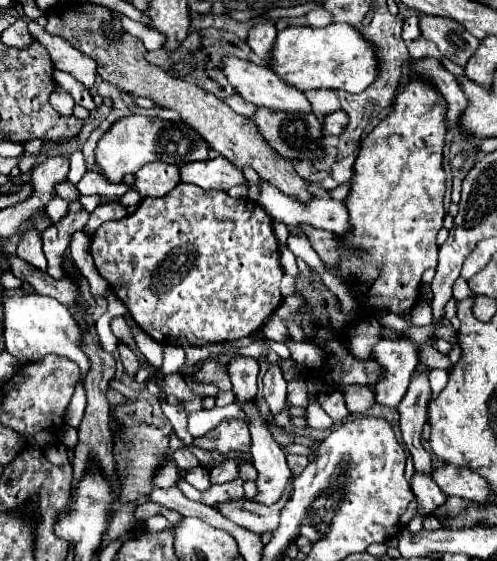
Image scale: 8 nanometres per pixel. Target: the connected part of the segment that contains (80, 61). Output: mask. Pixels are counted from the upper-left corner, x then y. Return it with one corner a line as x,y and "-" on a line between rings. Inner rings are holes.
27,22
27,30
29,34
41,44
45,46
45,50
49,52
51,60
53,60
53,66
57,70
63,70
63,72
69,72
73,78
77,78
85,88
91,88
93,82
95,82
95,60
91,60
89,56
81,54
77,48
73,48
67,40
59,38
59,36
51,36
45,32
43,26
39,26
37,22

